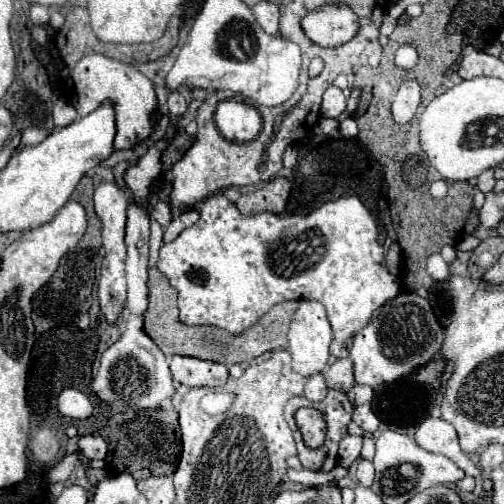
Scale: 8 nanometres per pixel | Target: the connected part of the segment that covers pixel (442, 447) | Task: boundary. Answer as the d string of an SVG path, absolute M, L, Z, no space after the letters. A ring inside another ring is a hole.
M427 417L417 427L415 441L417 441L417 445L421 445L423 449L427 449L431 453L441 453L441 455L449 457L468 476L476 478L477 475L481 475L479 466L469 459L469 455L465 455L461 451L459 441L457 441L457 431L453 429L453 425L449 425L441 417Z

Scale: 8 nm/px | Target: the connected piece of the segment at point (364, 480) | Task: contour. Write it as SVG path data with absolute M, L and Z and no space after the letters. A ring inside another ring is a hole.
M359 459L357 461L357 479L359 479L359 483L363 485L363 487L369 487L371 485L371 481L373 481L373 465L371 465L371 461L367 461L367 459Z

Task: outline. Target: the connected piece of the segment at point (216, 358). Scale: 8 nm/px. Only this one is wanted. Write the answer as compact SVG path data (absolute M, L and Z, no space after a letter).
M157 267L149 269L149 305L143 315L143 331L153 339L153 343L165 353L165 355L183 355L183 357L195 357L195 359L205 359L213 363L223 363L223 365L235 365L243 361L251 361L265 351L287 351L289 353L289 341L287 343L287 329L289 321L298 308L299 301L289 300L271 307L255 325L243 331L243 335L233 335L221 327L213 325L203 325L203 327L189 327L183 325L177 319L177 289L159 273Z

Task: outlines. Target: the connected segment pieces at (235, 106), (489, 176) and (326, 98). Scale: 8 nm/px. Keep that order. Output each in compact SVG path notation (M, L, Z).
M221 101L215 109L215 123L227 141L253 141L261 131L261 115L255 107L241 101Z
M487 169L487 171L483 171L481 175L479 175L479 179L477 179L479 183L477 183L477 187L483 191L483 193L489 193L489 191L493 191L493 185L495 185L495 177L493 177L493 169Z
M329 87L323 95L323 105L321 105L321 115L323 117L339 117L345 111L347 97L345 91L337 87Z

